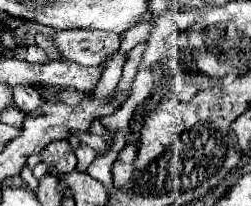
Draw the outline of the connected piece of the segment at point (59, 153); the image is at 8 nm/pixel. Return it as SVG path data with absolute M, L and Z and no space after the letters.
M53 141L53 143L49 143L49 145L41 151L41 159L43 159L49 167L51 167L51 165L57 165L59 175L73 171L75 165L77 165L73 147L71 147L67 141Z

